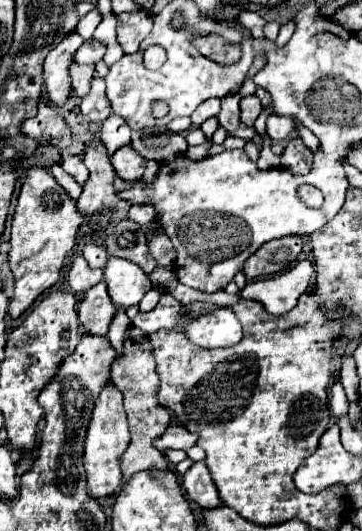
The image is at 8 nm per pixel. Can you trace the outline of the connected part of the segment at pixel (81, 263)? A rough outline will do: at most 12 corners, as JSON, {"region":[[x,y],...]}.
{"region":[[78,255],[68,271],[72,293],[84,293],[104,279]]}

